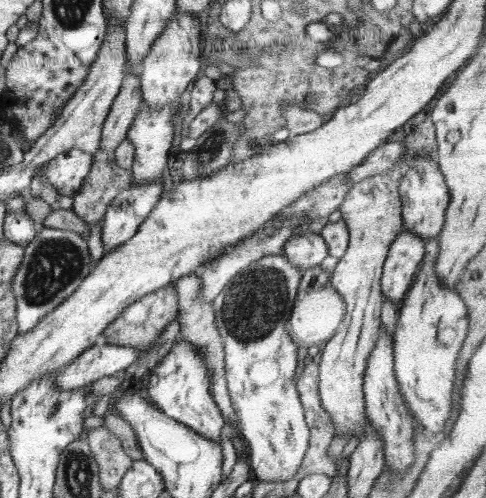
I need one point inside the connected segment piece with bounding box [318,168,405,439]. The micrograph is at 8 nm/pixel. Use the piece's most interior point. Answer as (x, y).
(372, 208)

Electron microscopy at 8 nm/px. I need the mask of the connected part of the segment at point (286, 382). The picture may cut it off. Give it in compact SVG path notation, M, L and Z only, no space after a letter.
M266 254L248 264L244 272L234 275L213 300L216 327L222 335L226 363L226 381L232 407L238 417L241 435L246 440L252 476L262 482L286 482L298 474L298 466L309 446L309 427L294 375L298 366L298 344L287 330L303 273L286 254Z

